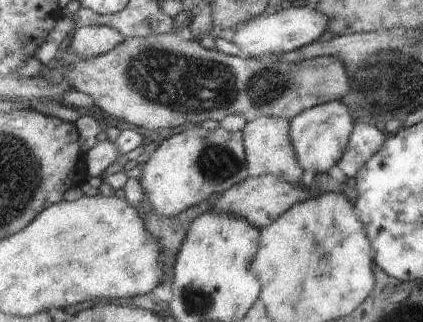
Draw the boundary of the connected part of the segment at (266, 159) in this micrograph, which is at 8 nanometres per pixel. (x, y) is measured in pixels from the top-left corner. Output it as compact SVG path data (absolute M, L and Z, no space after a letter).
M265 116L255 119L247 123L245 128L243 128L242 138L247 162L248 177L259 178L266 175L283 176L283 178L288 182L291 182L291 184L301 183L304 171L303 168L297 164L297 158L295 156L293 146L291 146L291 140L289 138L289 121L273 116Z

